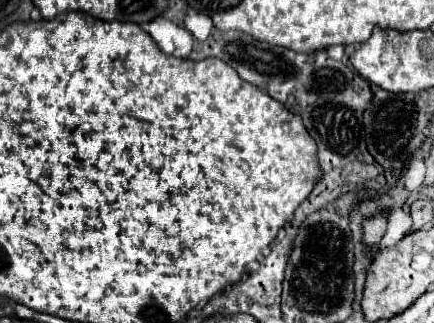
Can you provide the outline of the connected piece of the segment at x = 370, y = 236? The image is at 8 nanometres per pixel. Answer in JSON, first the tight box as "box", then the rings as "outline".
{"box":[362,214,386,248],"outline":[[[382,214],[372,216],[372,218],[368,218],[368,222],[364,222],[362,228],[364,228],[364,244],[368,248],[376,248],[380,244],[380,238],[386,232],[386,216],[382,216]]]}

